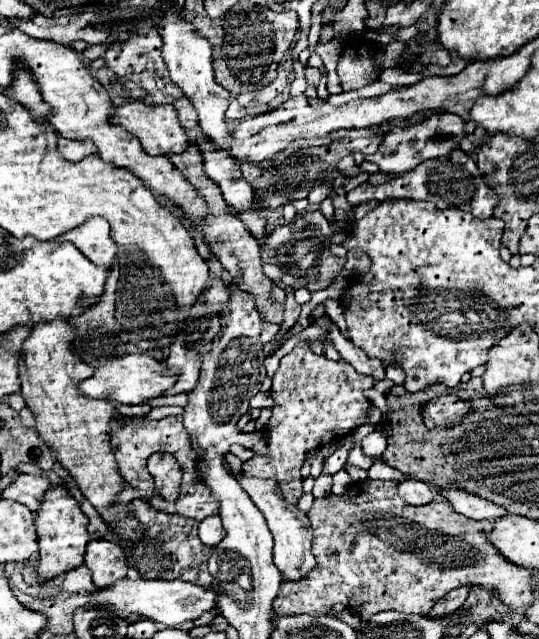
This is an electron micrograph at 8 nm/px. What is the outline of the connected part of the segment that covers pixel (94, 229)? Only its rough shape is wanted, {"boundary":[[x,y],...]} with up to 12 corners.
{"boundary":[[90,218],[58,240],[72,242],[92,264],[118,254],[104,218]]}

